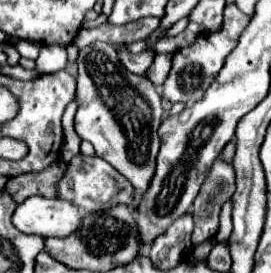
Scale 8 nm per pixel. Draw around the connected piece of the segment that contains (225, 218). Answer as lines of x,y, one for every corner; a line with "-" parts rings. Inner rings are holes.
228,200
228,202
222,206
222,212
220,212
220,230
218,230
218,242
228,240
230,232
232,232
232,200

